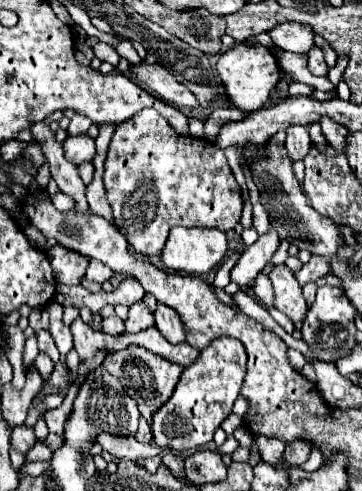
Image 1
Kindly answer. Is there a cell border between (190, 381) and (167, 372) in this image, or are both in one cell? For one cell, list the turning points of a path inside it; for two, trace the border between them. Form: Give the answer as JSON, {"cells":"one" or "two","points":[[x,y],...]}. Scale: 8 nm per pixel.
{"cells":"two","points":[[149,422],[151,421],[151,416],[154,416],[154,413],[159,408],[162,408],[163,404],[167,403],[167,400],[171,399],[184,369]]}

